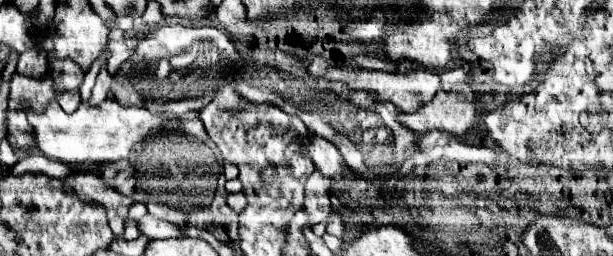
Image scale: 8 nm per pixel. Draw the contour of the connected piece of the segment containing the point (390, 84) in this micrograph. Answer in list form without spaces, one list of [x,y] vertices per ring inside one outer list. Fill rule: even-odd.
[[[418,68],[408,75],[361,70],[351,86],[374,89],[380,102],[392,102],[401,111],[414,113],[434,97],[442,83],[439,71]]]

